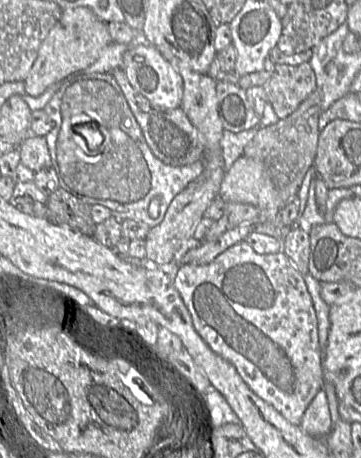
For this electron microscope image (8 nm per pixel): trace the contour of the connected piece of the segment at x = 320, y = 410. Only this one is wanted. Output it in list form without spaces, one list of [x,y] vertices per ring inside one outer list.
[[[320,390],[309,406],[300,422],[300,427],[316,437],[326,437],[332,429],[332,419],[326,390]]]

